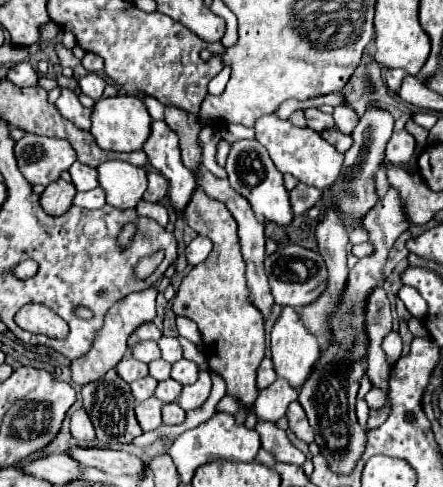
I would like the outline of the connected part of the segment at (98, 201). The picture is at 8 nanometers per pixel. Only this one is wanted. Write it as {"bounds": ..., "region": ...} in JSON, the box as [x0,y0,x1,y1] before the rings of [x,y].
{"bounds":[74,187,106,209],"region":[[[96,187],[96,189],[86,191],[86,193],[76,193],[74,205],[84,207],[84,209],[100,209],[100,207],[104,207],[106,205],[106,201],[104,201],[104,189]]]}

